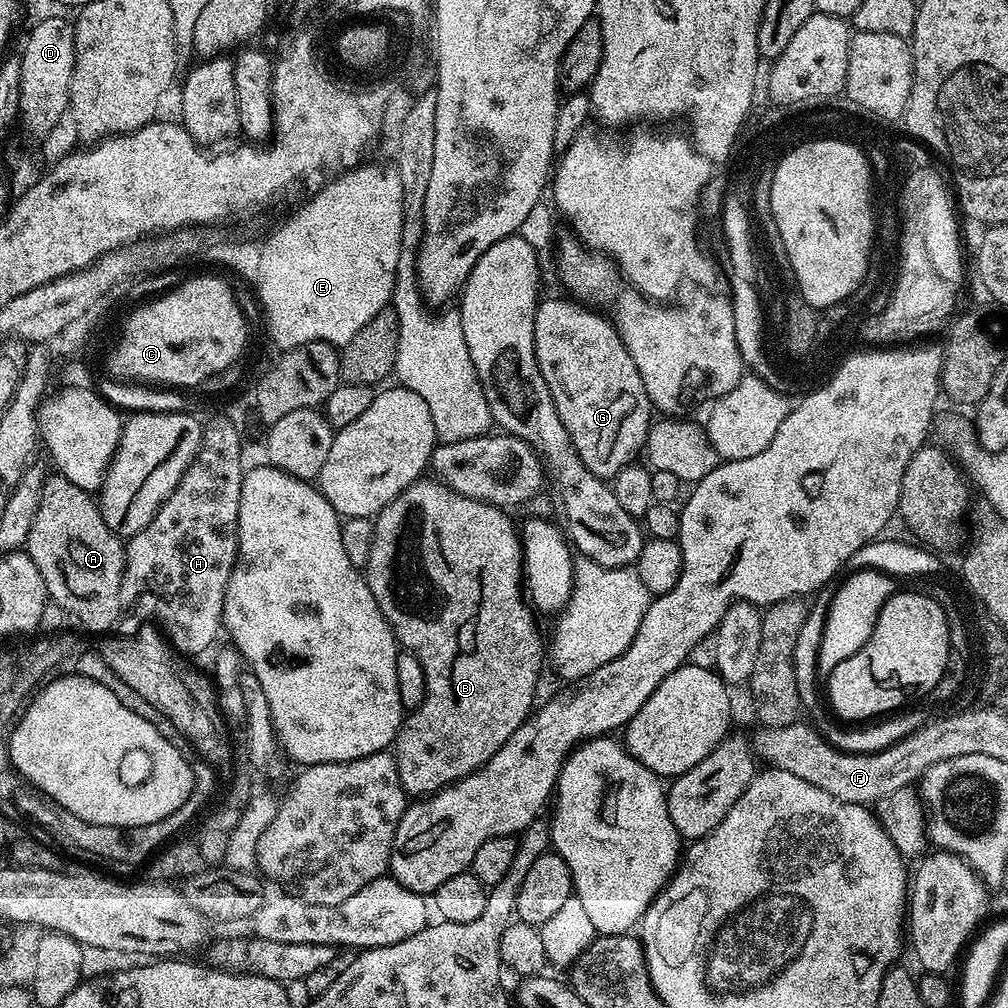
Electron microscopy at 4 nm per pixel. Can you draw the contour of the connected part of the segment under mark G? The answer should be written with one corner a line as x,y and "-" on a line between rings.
575,299
544,300
534,314
534,354
574,450
595,476
615,478
645,451
654,409
616,327

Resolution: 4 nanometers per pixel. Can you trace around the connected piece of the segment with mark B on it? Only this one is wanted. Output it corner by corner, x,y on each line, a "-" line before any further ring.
421,478
409,484
407,488
403,488
375,517
376,525
372,528
372,541
368,544
368,561
362,564
362,575
370,586
370,594
374,594
374,602
378,602
378,610
382,610
390,630
395,634
397,645
405,652
412,652
414,658
422,662
422,674
426,674
426,698
422,706
405,715
394,741
398,778
409,797
430,796
433,792
439,792
441,788
447,788
449,784
458,782
469,776
471,772
479,770
508,741
510,734
514,734
514,730
524,725
524,721
532,715
534,705
537,703
536,687
540,684
540,667
546,664
546,640
536,633
535,618
537,617
522,587
526,580
522,536
517,525
515,528
508,516
511,515
505,509
456,493
454,489
448,488
436,478

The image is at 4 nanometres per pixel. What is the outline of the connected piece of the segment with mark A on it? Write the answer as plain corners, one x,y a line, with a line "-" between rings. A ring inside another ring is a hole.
64,476
53,477
43,488
25,549
38,567
53,603
92,632
108,630
122,611
120,592
125,543
102,522
99,505
91,493

